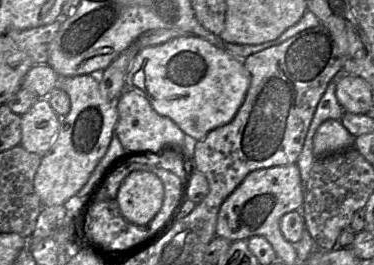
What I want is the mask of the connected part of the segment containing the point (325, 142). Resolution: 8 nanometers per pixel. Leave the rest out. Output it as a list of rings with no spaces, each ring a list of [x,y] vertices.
[[[328,119],[317,129],[313,138],[315,156],[327,156],[354,147],[355,138],[341,120]]]

